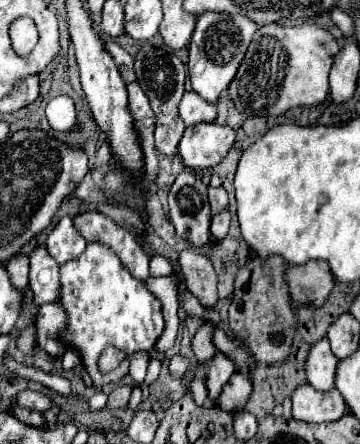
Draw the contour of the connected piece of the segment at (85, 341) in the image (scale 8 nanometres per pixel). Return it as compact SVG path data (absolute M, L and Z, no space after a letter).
M89 242L85 252L59 268L59 296L57 304L67 314L67 326L61 334L63 342L69 348L75 348L81 354L81 360L93 378L95 386L105 386L111 382L119 382L127 376L129 360L123 360L119 368L109 374L101 374L97 368L97 360L107 344L121 348L127 356L133 352L149 352L153 350L157 338L163 332L163 314L161 302L147 290L145 282L133 278L129 270L121 264L119 256L107 246Z

